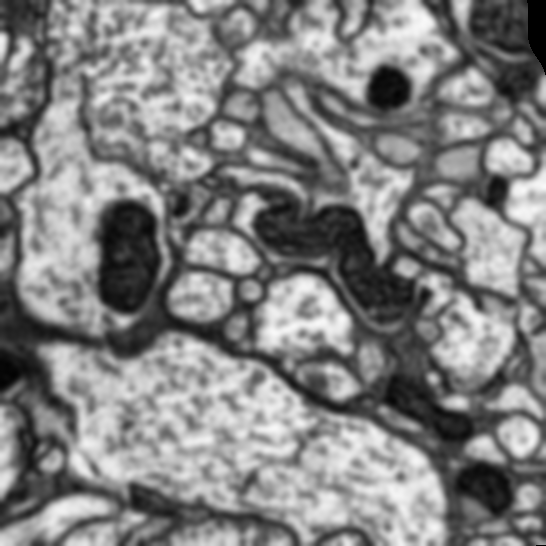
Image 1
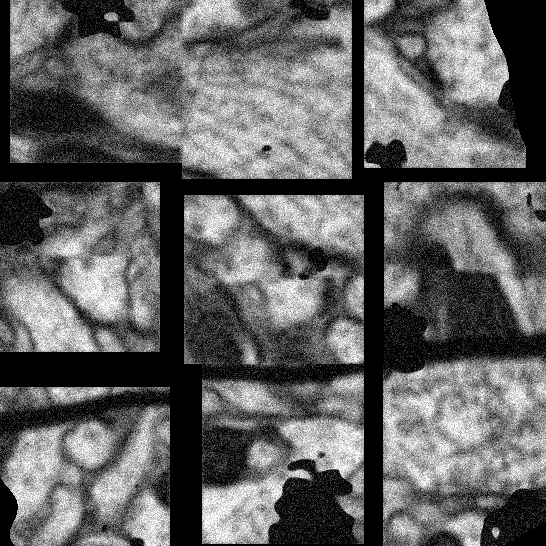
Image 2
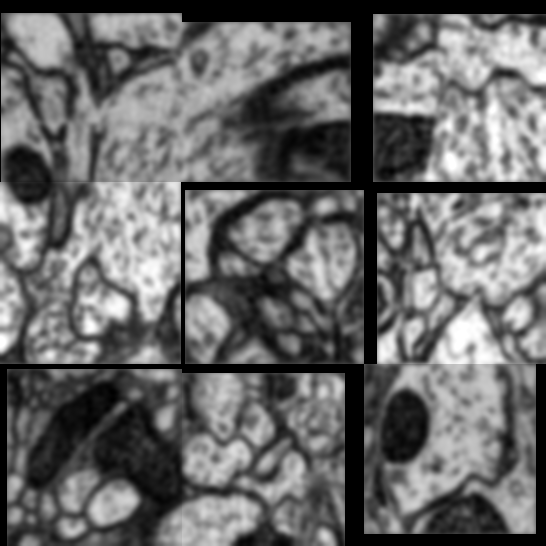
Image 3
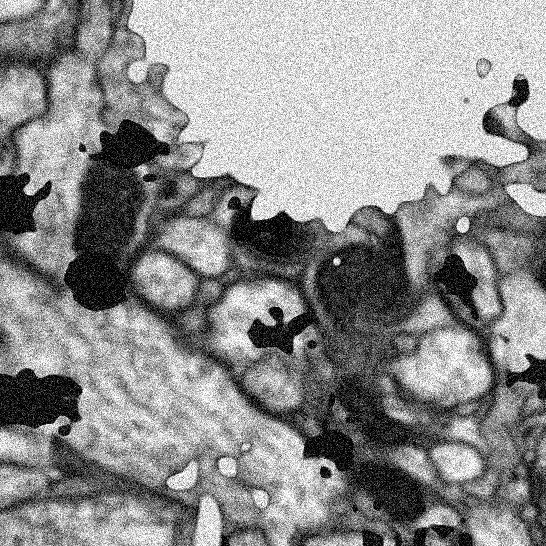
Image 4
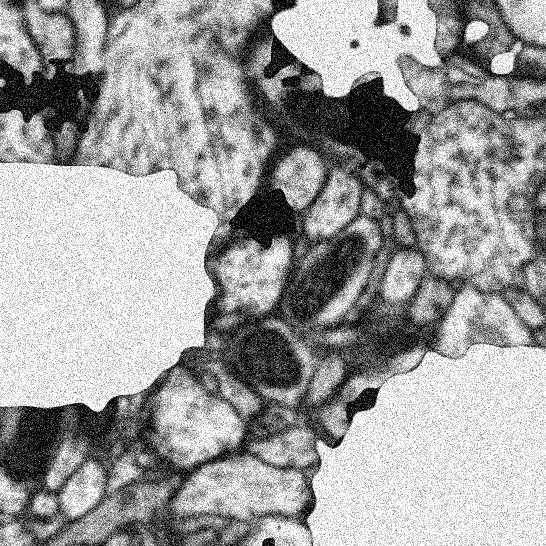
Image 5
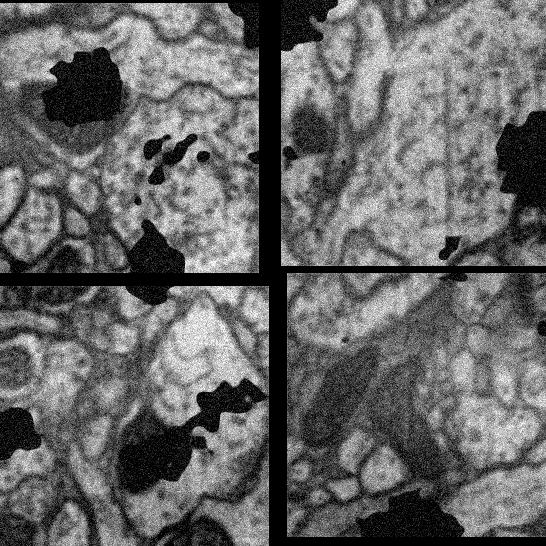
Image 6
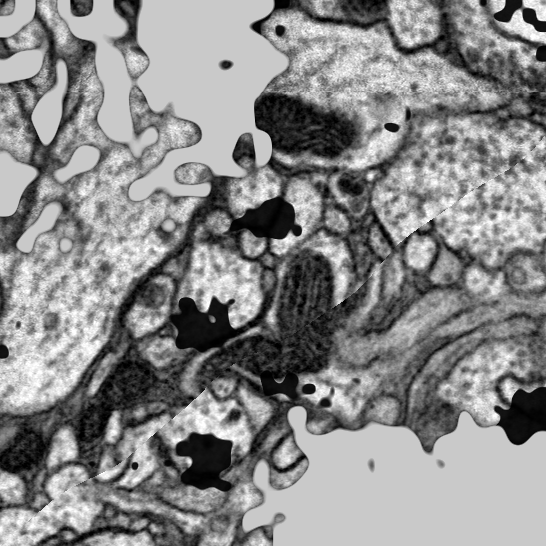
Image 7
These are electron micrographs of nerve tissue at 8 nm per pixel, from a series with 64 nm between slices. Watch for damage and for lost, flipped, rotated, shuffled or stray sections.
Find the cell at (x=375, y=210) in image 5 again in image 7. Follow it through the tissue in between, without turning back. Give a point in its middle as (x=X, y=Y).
(x=339, y=222)

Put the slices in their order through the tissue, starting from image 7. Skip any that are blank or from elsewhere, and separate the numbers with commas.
7, 1, 4, 5, 2, 6, 3

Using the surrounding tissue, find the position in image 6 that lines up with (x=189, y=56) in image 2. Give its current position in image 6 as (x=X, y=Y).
(x=329, y=217)

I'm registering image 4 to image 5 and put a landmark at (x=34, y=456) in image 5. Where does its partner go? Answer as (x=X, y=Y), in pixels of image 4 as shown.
(x=401, y=490)

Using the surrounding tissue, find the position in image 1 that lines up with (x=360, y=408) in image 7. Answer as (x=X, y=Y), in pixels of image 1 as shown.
(x=390, y=172)

